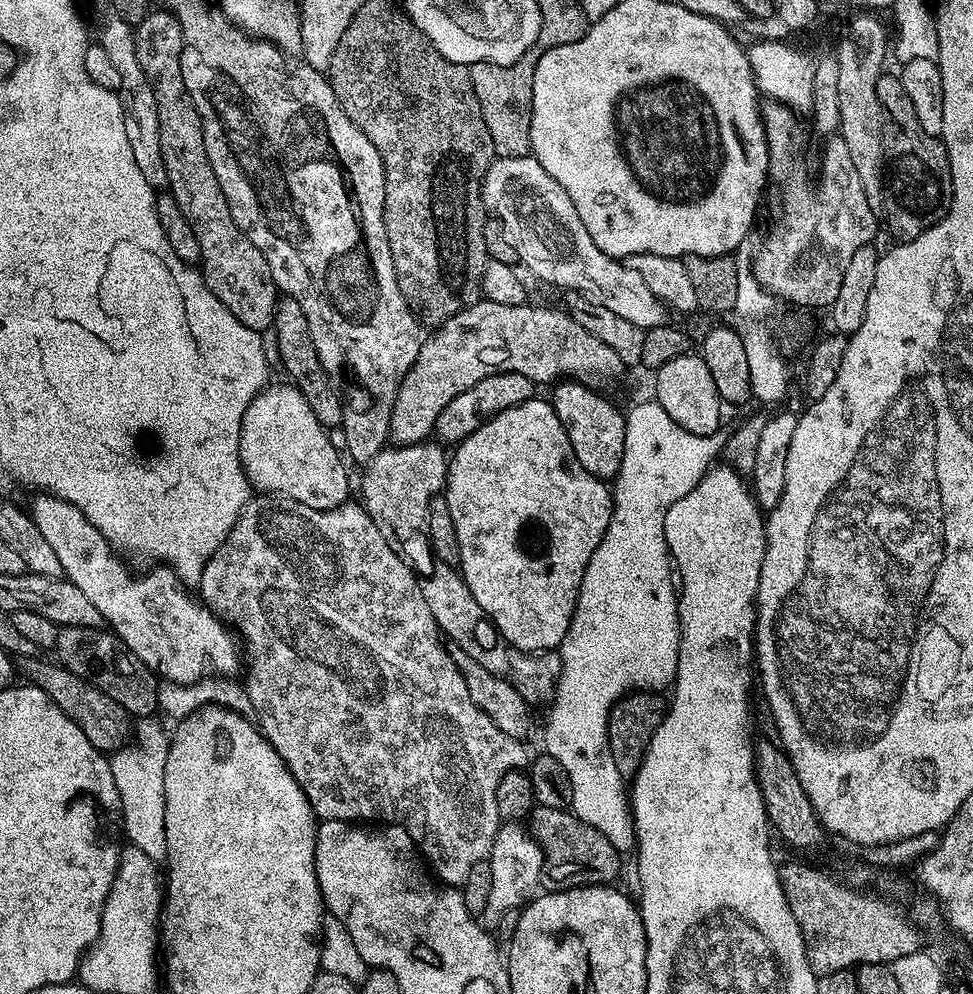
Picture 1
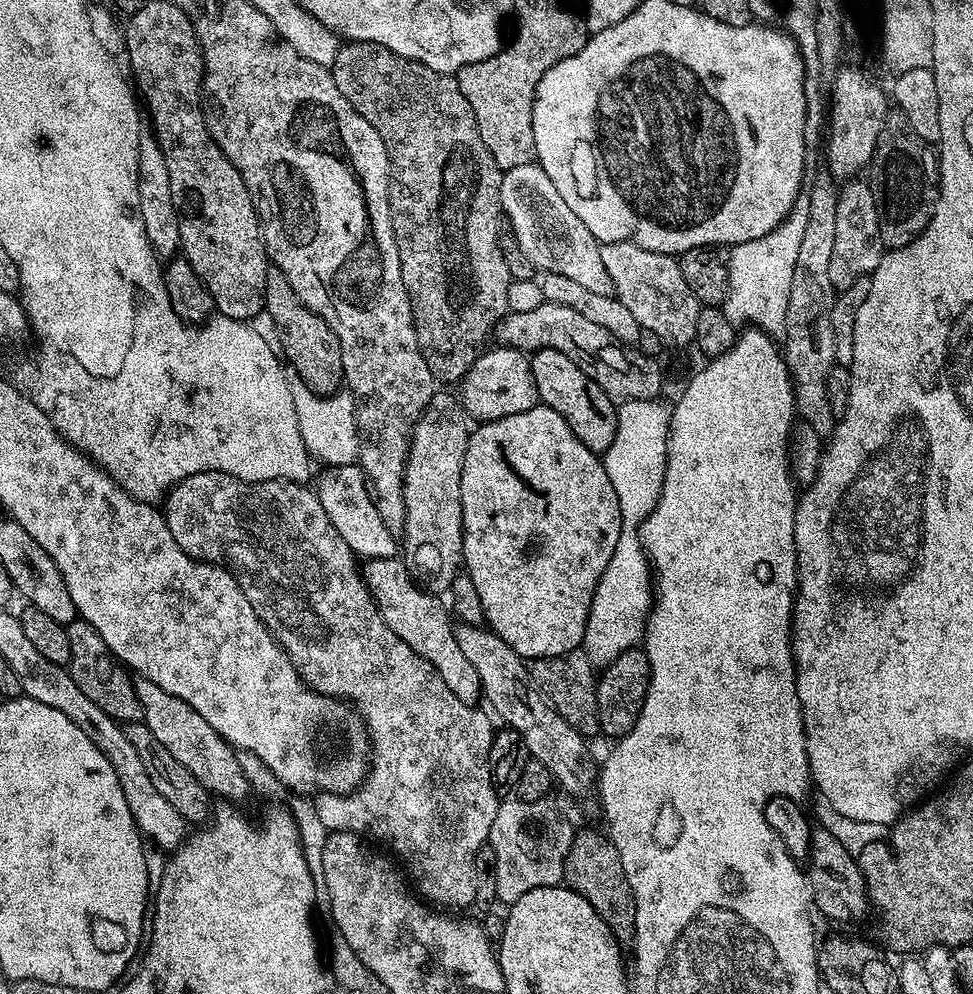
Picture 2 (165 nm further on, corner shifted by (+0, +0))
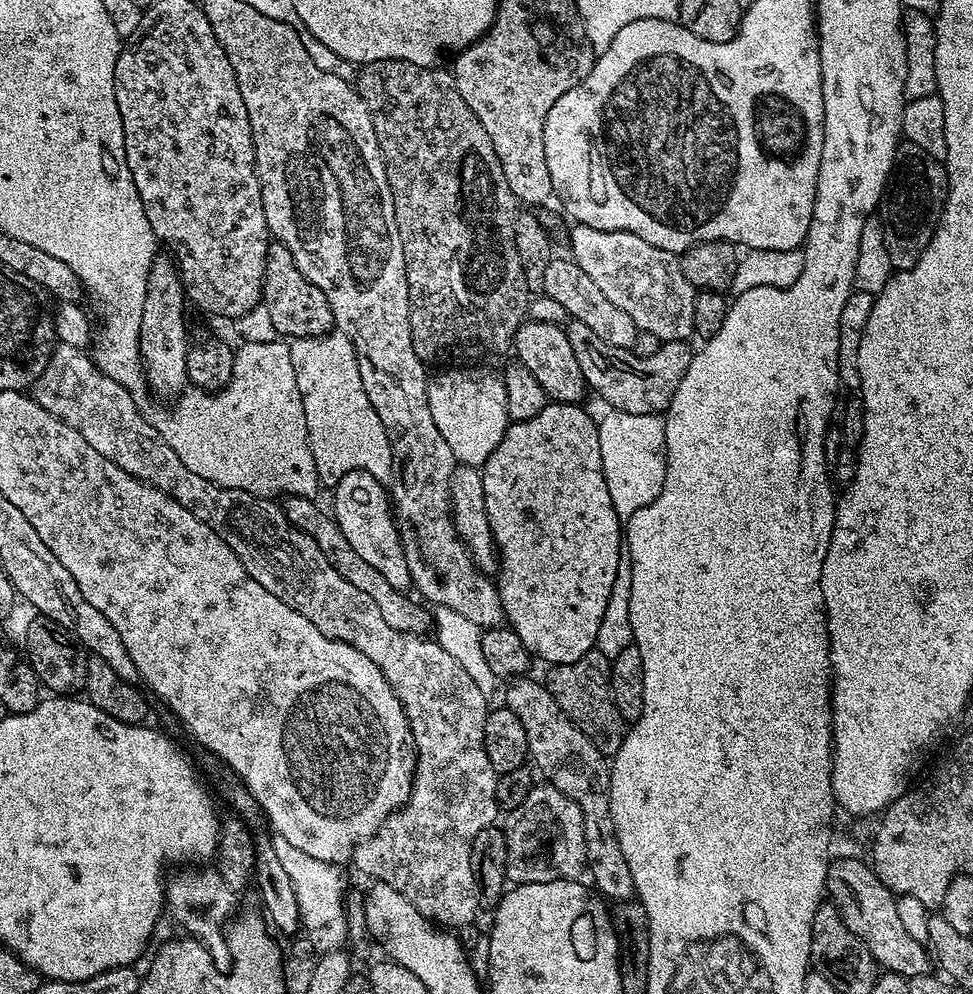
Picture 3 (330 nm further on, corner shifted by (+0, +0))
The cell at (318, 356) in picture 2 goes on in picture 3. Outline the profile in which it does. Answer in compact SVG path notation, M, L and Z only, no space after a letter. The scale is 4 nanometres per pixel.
M279 242L269 243L266 250L262 304L271 315L277 337L297 340L307 336L325 336L333 331L332 311L326 294L322 294L322 290L318 290L302 270L298 270L294 254Z

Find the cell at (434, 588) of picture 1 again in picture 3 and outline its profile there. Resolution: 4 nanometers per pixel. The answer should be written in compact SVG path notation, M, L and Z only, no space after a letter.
M516 678L507 685L503 703L522 722L526 730L528 754L535 771L541 772L547 783L553 784L566 798L570 798L582 810L584 833L586 834L587 875L592 875L591 883L601 897L612 902L631 900L636 895L634 878L630 878L630 866L618 846L618 834L614 830L614 818L610 814L610 794L608 793L609 761L596 749L591 740L576 723L554 702L543 683L529 678Z

